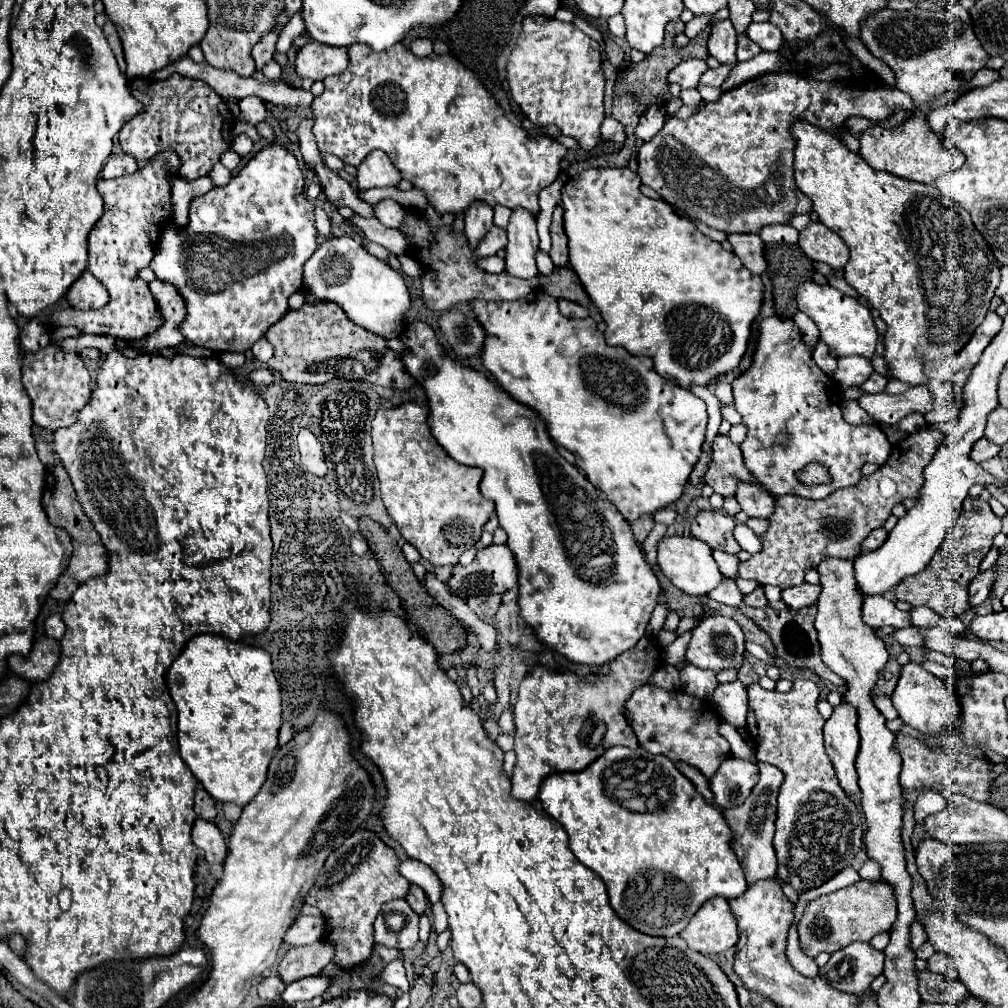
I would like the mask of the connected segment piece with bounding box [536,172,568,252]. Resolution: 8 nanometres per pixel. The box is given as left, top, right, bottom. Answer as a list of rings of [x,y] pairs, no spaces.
[[[562,172],[548,188],[544,188],[540,192],[540,212],[536,216],[538,222],[538,236],[540,236],[540,250],[542,252],[550,252],[552,240],[550,240],[550,218],[552,218],[552,210],[556,204],[560,204],[560,192],[562,186],[566,184],[568,176]]]

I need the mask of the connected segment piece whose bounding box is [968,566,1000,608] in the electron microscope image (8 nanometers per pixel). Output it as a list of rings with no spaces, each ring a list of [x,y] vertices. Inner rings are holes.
[[[990,566],[988,570],[978,572],[978,576],[970,582],[968,592],[970,592],[970,606],[972,608],[980,606],[986,600],[986,596],[990,594],[990,588],[992,588],[994,580],[998,578],[998,574],[1000,574],[1000,568],[998,566]]]

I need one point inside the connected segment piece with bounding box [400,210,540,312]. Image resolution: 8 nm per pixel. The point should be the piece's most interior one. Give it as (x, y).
(447, 256)

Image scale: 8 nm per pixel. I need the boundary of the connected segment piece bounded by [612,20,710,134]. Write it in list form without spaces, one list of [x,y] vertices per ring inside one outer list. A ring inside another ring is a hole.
[[[682,20],[668,22],[668,24],[666,24],[664,44],[662,44],[660,48],[654,48],[652,54],[648,54],[642,62],[634,64],[634,66],[632,66],[628,72],[624,72],[622,78],[616,82],[612,116],[626,126],[626,132],[628,132],[628,134],[634,134],[634,128],[636,128],[636,124],[638,124],[638,118],[640,118],[650,106],[664,106],[664,102],[670,100],[666,76],[668,76],[668,72],[670,72],[676,64],[680,64],[682,60],[690,60],[690,58],[702,58],[702,60],[708,58],[706,44],[708,44],[710,28],[704,28],[686,48],[674,48],[674,46],[672,46],[672,40],[674,40],[674,36],[676,36],[678,32],[682,32],[682,30],[684,30],[684,22],[682,22]]]

